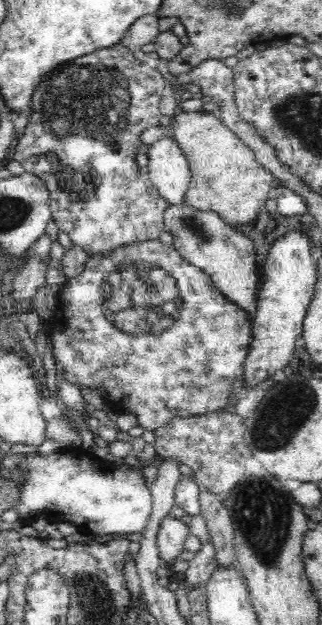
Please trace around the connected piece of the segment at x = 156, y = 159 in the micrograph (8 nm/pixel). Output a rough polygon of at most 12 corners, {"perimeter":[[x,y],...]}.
{"perimeter":[[174,137],[153,142],[148,177],[171,205],[186,203],[190,164]]}

